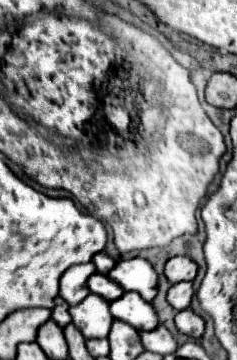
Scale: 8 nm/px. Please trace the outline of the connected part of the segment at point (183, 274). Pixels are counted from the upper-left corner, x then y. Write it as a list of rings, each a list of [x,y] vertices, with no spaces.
[[[173,256],[167,260],[163,272],[171,284],[177,284],[183,280],[193,280],[197,274],[197,264],[187,256]]]

